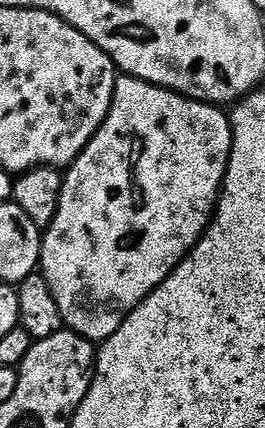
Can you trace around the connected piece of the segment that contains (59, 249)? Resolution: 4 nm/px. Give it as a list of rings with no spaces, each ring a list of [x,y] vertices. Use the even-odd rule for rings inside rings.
[[[127,76],[117,77],[114,96],[110,104],[110,112],[106,120],[98,128],[98,132],[86,144],[86,148],[72,161],[64,174],[64,187],[58,200],[58,212],[47,230],[43,231],[40,244],[39,273],[44,275],[46,284],[50,284],[50,292],[54,292],[54,300],[58,304],[58,312],[62,312],[65,327],[74,334],[80,334],[93,344],[103,344],[107,338],[118,332],[120,325],[174,272],[174,268],[196,247],[208,223],[216,213],[216,201],[220,198],[220,189],[224,187],[224,177],[228,167],[228,157],[232,151],[232,124],[229,115],[221,107],[211,102],[199,102],[187,98],[185,94],[176,94],[164,86],[155,86],[141,78]]]

